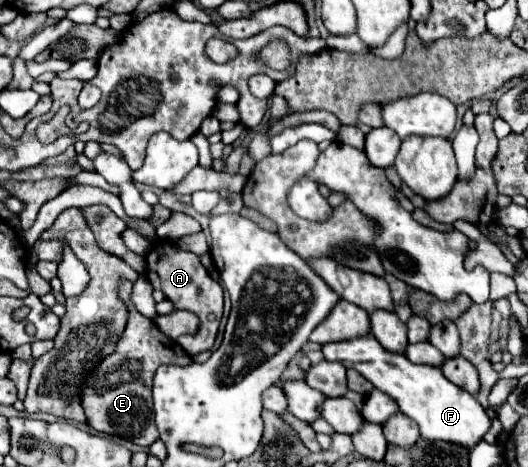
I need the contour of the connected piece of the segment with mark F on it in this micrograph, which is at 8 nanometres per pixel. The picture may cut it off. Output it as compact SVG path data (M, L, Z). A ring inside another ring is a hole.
M371 334L349 342L329 342L323 346L323 354L329 362L341 362L345 368L355 368L377 390L389 394L399 404L399 410L419 424L421 438L425 438L427 442L453 442L457 446L473 450L491 428L491 418L477 402L477 398L453 386L441 374L441 368L413 364L401 354L385 352Z

